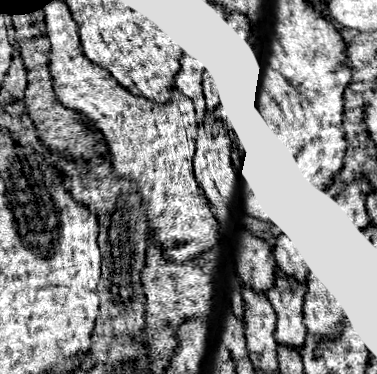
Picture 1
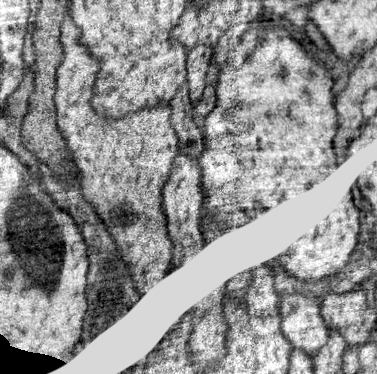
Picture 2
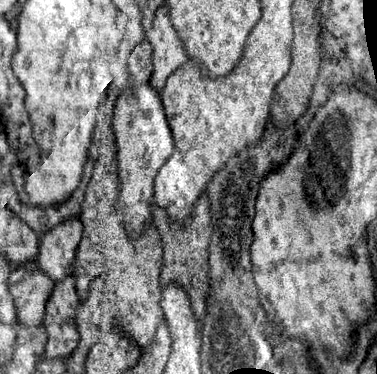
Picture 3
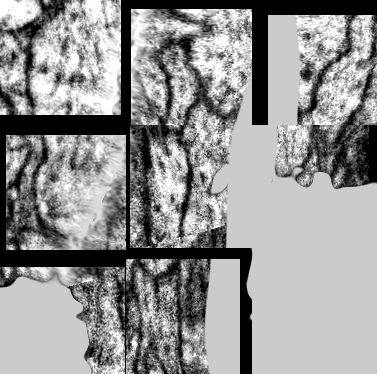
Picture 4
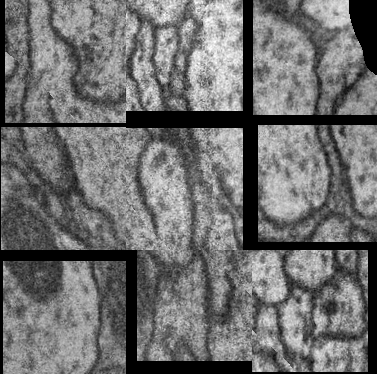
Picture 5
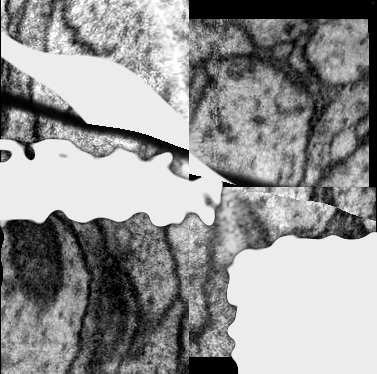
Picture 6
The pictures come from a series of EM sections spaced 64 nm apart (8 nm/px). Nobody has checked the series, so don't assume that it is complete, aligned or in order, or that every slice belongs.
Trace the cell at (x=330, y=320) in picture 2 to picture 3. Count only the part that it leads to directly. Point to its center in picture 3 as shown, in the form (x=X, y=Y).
(x=14, y=240)

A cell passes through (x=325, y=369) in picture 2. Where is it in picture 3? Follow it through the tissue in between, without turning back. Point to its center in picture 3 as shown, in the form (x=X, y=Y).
(x=29, y=288)

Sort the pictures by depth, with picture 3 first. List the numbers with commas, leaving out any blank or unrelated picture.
3, 1, 4, 5, 6, 2

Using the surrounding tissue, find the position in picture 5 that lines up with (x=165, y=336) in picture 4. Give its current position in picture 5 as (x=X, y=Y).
(x=169, y=313)

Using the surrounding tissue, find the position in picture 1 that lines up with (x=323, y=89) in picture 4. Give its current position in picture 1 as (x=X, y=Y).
(x=111, y=86)

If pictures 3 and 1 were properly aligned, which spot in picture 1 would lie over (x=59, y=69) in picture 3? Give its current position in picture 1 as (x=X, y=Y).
(x=306, y=77)

